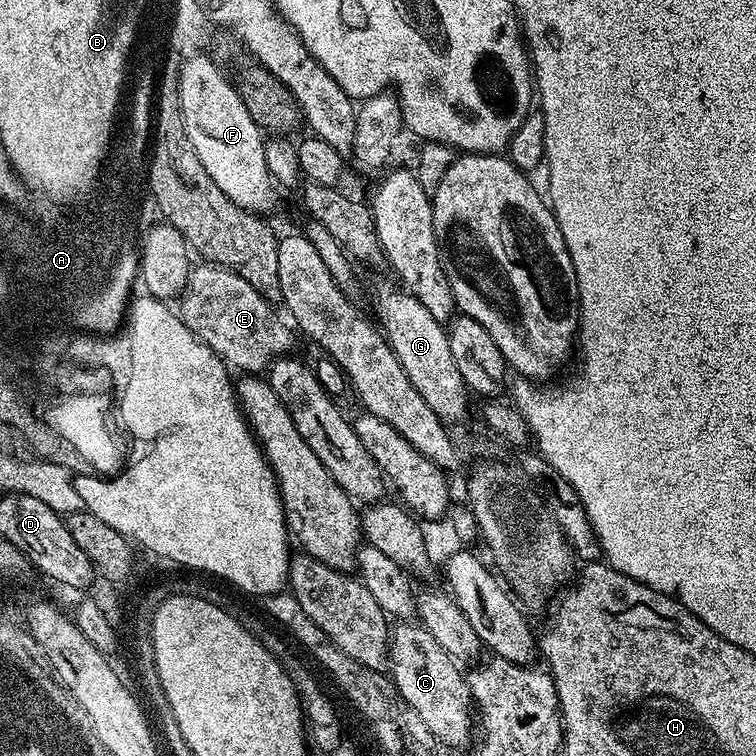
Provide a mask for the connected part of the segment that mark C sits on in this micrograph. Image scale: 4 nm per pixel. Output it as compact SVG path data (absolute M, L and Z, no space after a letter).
M400 622L391 629L388 645L391 681L399 699L416 711L417 718L428 727L430 735L437 736L448 748L464 748L468 739L474 736L474 720L470 715L474 701L465 673L460 673L461 665L430 638L427 630L410 625Z

